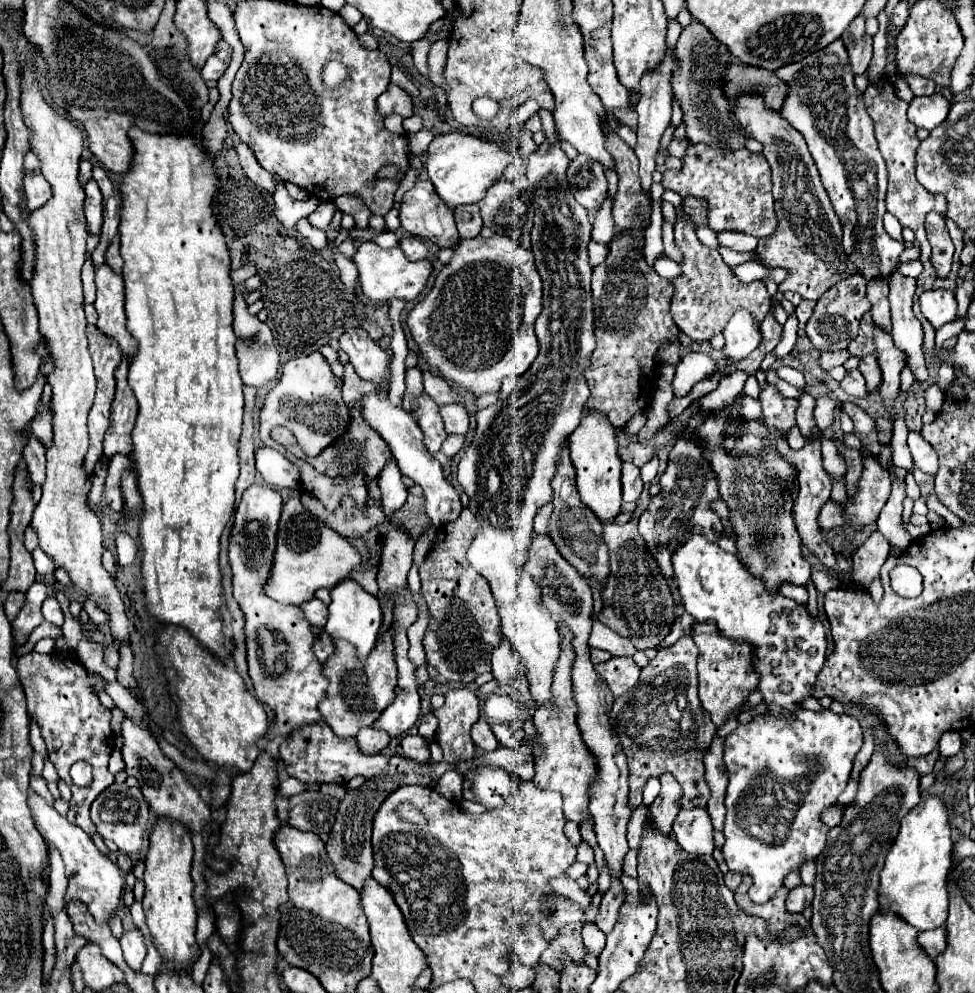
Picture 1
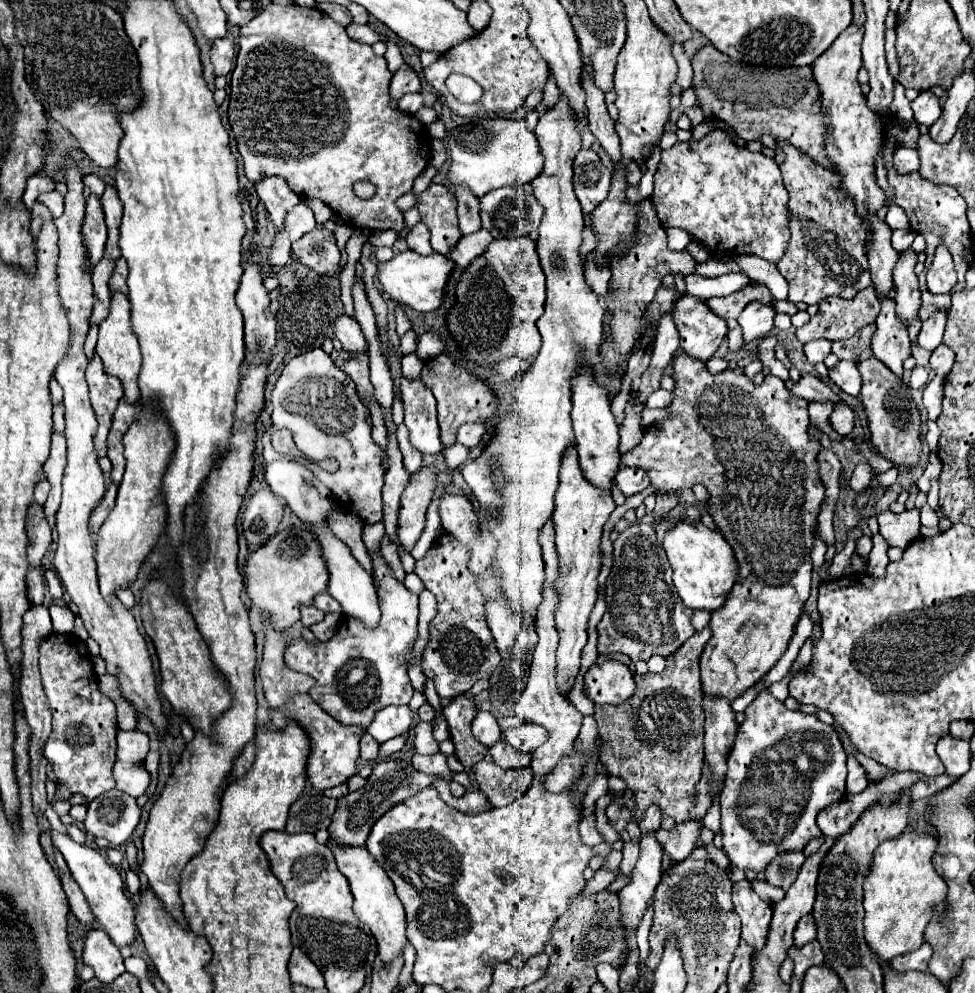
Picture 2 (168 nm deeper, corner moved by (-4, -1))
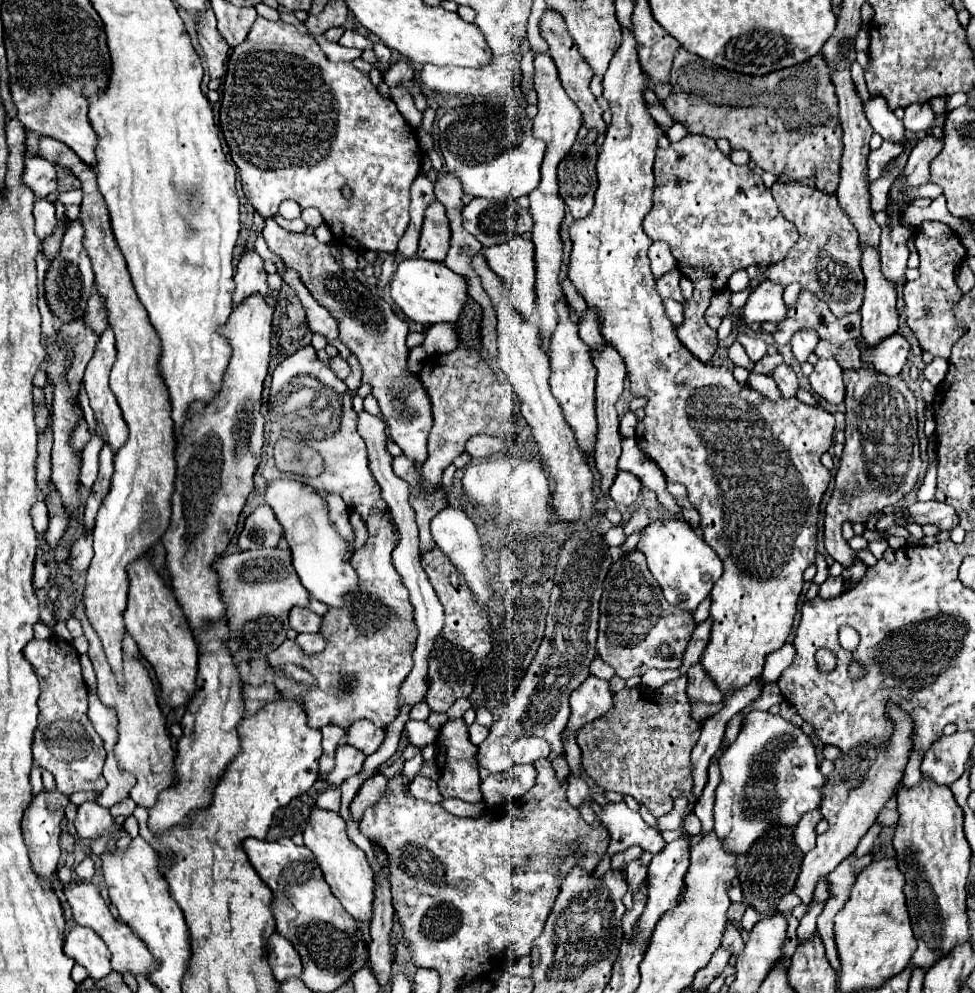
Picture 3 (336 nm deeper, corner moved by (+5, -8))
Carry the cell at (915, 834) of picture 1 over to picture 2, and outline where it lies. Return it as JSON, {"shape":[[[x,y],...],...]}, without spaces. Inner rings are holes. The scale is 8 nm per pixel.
{"shape":[[[904,832],[896,840],[882,842],[872,858],[870,874],[862,884],[864,940],[880,962],[898,954],[908,954],[924,944],[924,930],[932,918],[932,908],[946,896],[946,886],[932,868],[936,838],[930,834]]]}

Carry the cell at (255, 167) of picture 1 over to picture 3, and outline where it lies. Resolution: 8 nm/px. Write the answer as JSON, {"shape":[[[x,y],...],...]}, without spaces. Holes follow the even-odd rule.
{"shape":[[[267,217],[263,237],[269,249],[279,255],[289,269],[299,273],[299,279],[305,283],[315,301],[337,319],[339,339],[351,349],[351,353],[357,355],[363,369],[363,381],[373,387],[379,409],[387,419],[391,439],[401,447],[405,457],[415,463],[423,463],[427,459],[427,435],[433,425],[433,415],[419,377],[407,371],[407,323],[393,313],[387,301],[379,299],[371,293],[371,289],[359,283],[353,273],[341,269],[331,255],[331,247],[319,243],[315,235],[291,233],[283,229],[275,217]]]}

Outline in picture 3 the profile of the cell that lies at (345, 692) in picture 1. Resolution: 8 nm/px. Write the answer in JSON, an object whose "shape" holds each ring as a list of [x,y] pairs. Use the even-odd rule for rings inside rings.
{"shape":[[[373,511],[367,519],[367,529],[367,543],[351,557],[351,565],[359,575],[359,589],[349,595],[347,607],[329,609],[323,617],[321,631],[327,637],[323,653],[303,655],[295,641],[285,641],[267,657],[275,687],[305,709],[307,725],[313,729],[337,725],[347,731],[359,719],[369,719],[377,727],[385,727],[399,715],[399,687],[413,667],[411,653],[417,639],[415,619],[407,587],[391,563],[395,525],[387,511]],[[285,663],[303,667],[315,677],[315,683],[295,683],[283,677],[281,667]]]}

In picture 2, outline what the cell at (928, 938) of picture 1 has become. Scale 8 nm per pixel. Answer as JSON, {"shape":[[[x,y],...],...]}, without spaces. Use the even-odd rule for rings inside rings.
{"shape":[[[922,944],[916,952],[904,954],[904,956],[896,956],[888,962],[888,966],[894,972],[910,972],[910,970],[920,970],[926,972],[928,970],[928,960],[932,956],[932,948],[928,944]]]}

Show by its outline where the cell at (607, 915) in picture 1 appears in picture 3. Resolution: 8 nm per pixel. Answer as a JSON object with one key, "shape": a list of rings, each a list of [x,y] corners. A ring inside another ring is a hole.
{"shape":[[[711,619],[695,627],[687,651],[683,655],[681,677],[665,683],[659,691],[623,689],[615,693],[615,707],[607,715],[585,723],[577,731],[577,745],[583,751],[583,767],[587,775],[605,791],[617,791],[635,797],[649,809],[653,817],[673,811],[671,791],[691,791],[691,763],[689,755],[699,739],[699,723],[691,717],[691,703],[687,699],[687,669],[695,665],[709,643]]]}

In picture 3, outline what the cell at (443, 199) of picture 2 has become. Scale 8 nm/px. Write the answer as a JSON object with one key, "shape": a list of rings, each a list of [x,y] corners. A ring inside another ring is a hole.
{"shape":[[[439,201],[429,203],[425,211],[417,255],[429,261],[445,261],[449,251],[449,239],[451,239],[451,229],[449,229],[449,219],[445,215],[445,207]]]}

